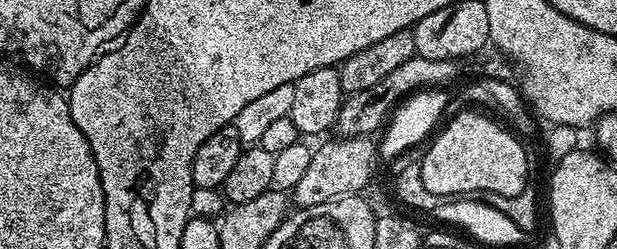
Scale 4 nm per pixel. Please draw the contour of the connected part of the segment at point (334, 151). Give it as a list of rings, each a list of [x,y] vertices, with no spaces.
[[[363,135],[335,137],[313,150],[310,165],[298,185],[290,192],[290,199],[297,208],[322,205],[343,195],[360,195],[372,179],[378,164],[377,144]]]

